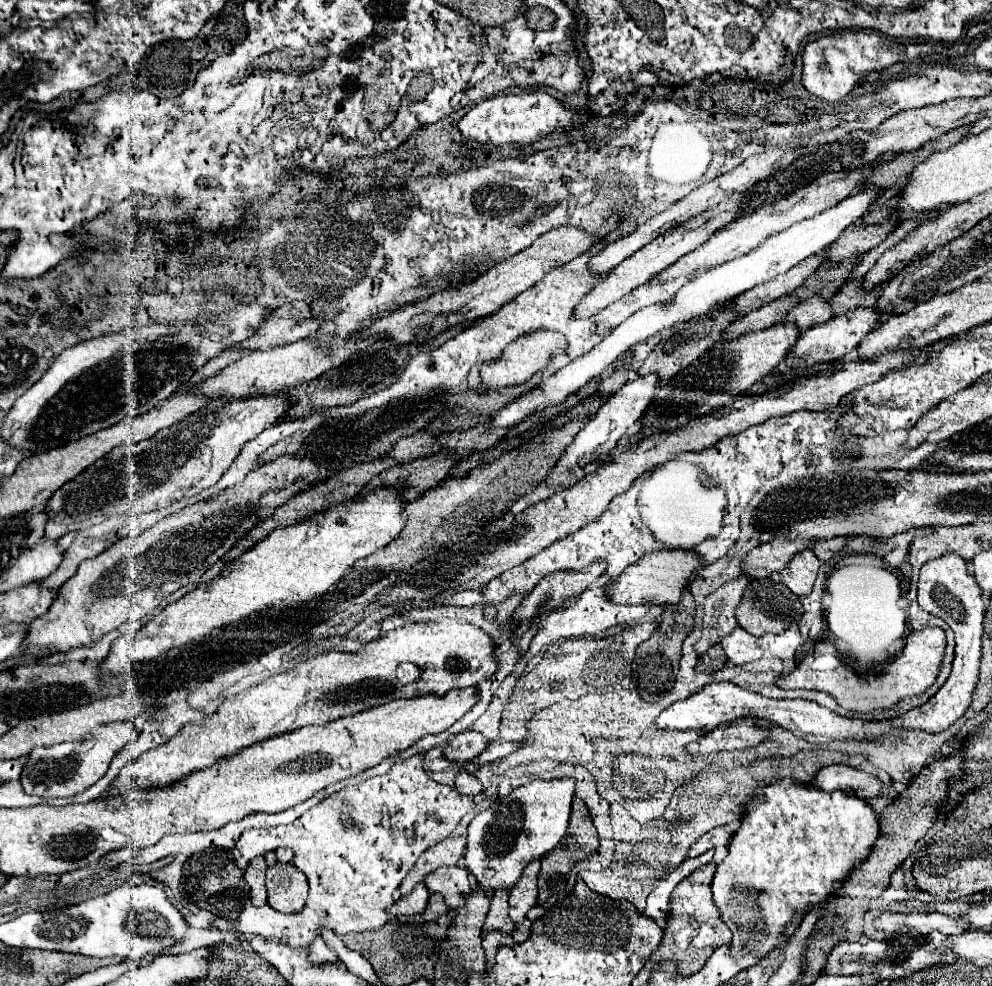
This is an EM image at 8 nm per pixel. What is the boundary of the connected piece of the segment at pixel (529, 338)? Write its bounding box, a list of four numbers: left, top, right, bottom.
[480,329,566,389]

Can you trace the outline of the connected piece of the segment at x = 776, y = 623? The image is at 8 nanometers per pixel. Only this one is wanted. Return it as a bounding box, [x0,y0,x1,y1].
[736,579,802,635]

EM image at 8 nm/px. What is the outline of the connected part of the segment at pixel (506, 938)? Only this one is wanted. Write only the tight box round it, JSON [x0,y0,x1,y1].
[482,931,514,967]

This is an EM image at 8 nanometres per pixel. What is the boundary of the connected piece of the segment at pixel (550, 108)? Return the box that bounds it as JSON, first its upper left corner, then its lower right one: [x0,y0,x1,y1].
[458,93,573,145]

